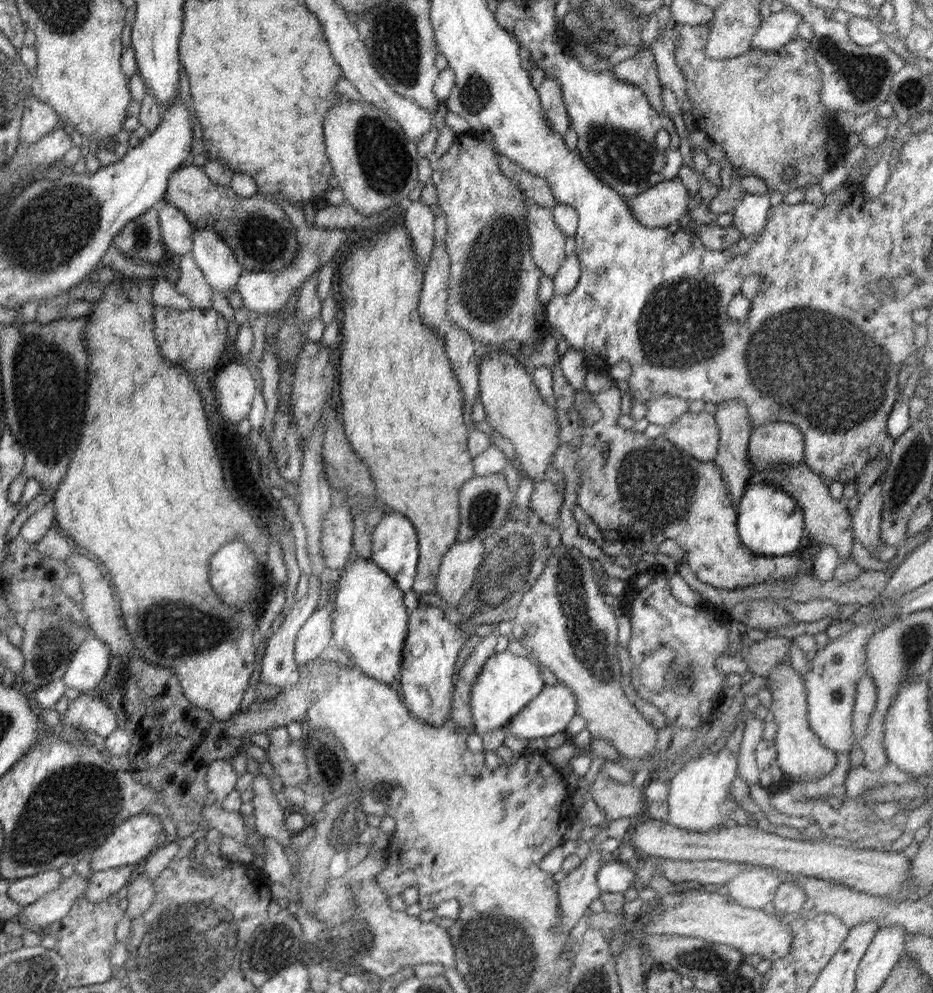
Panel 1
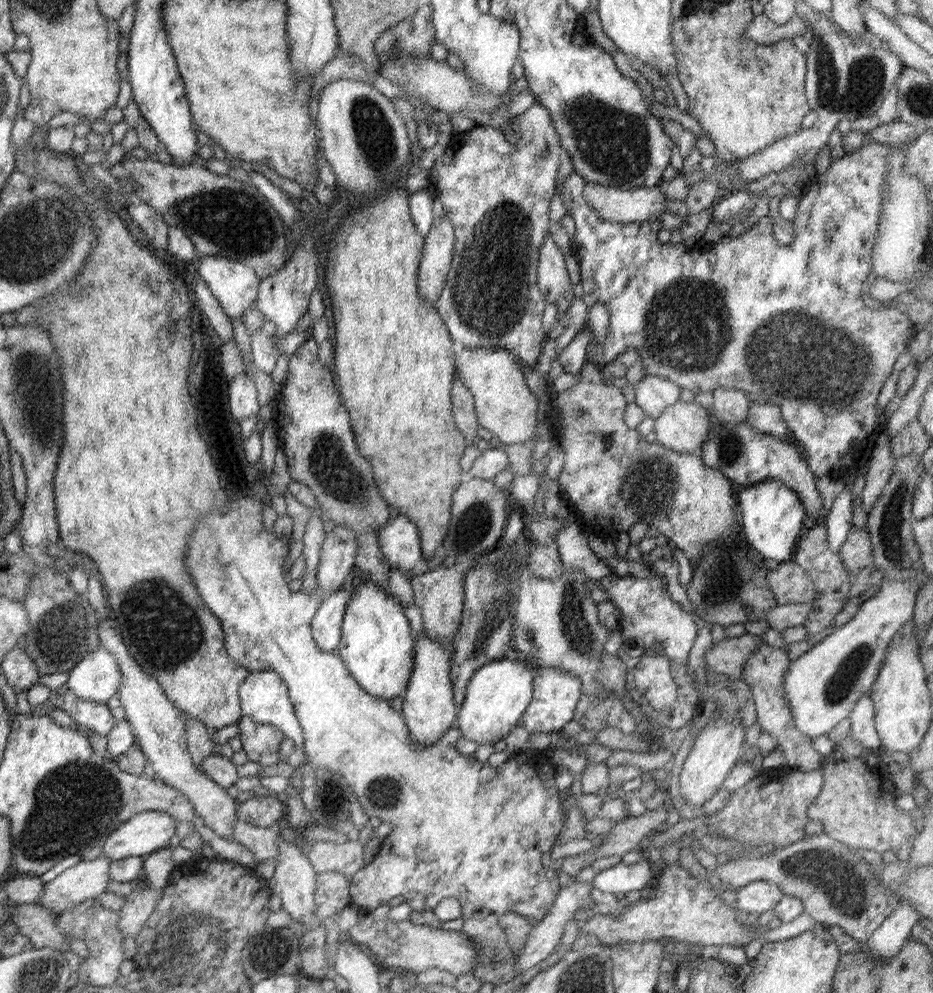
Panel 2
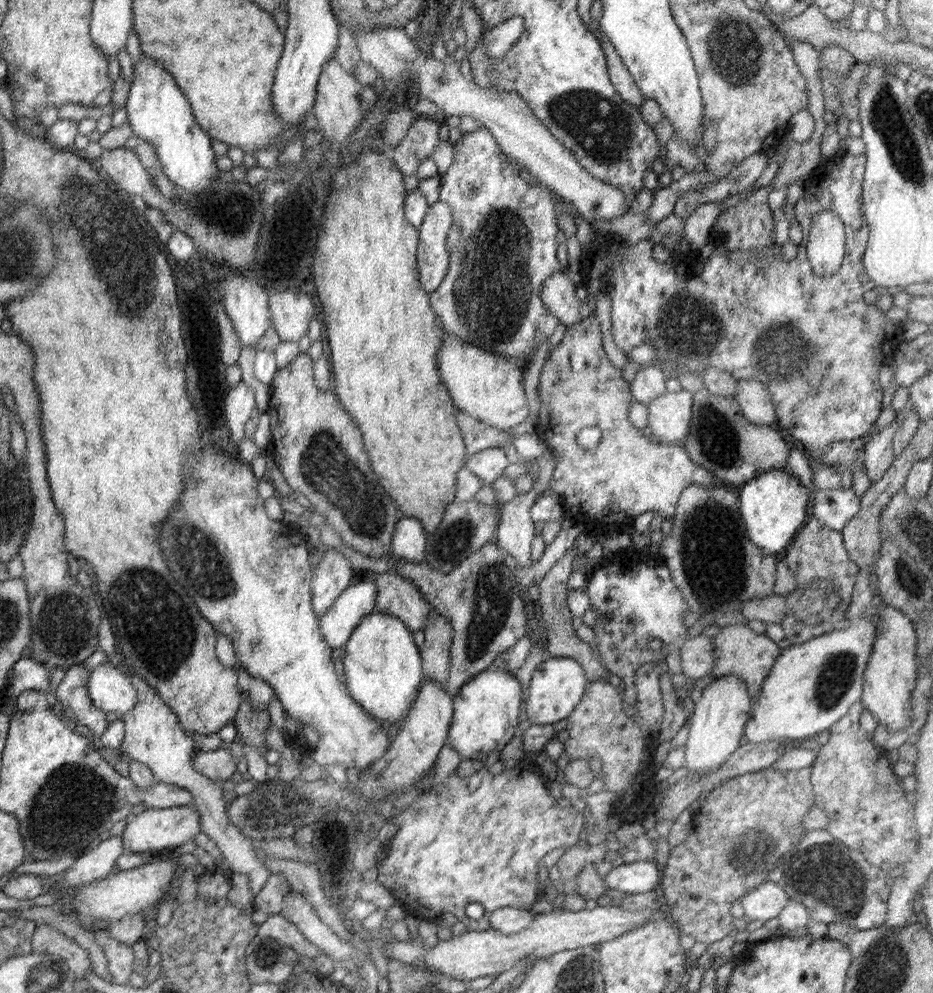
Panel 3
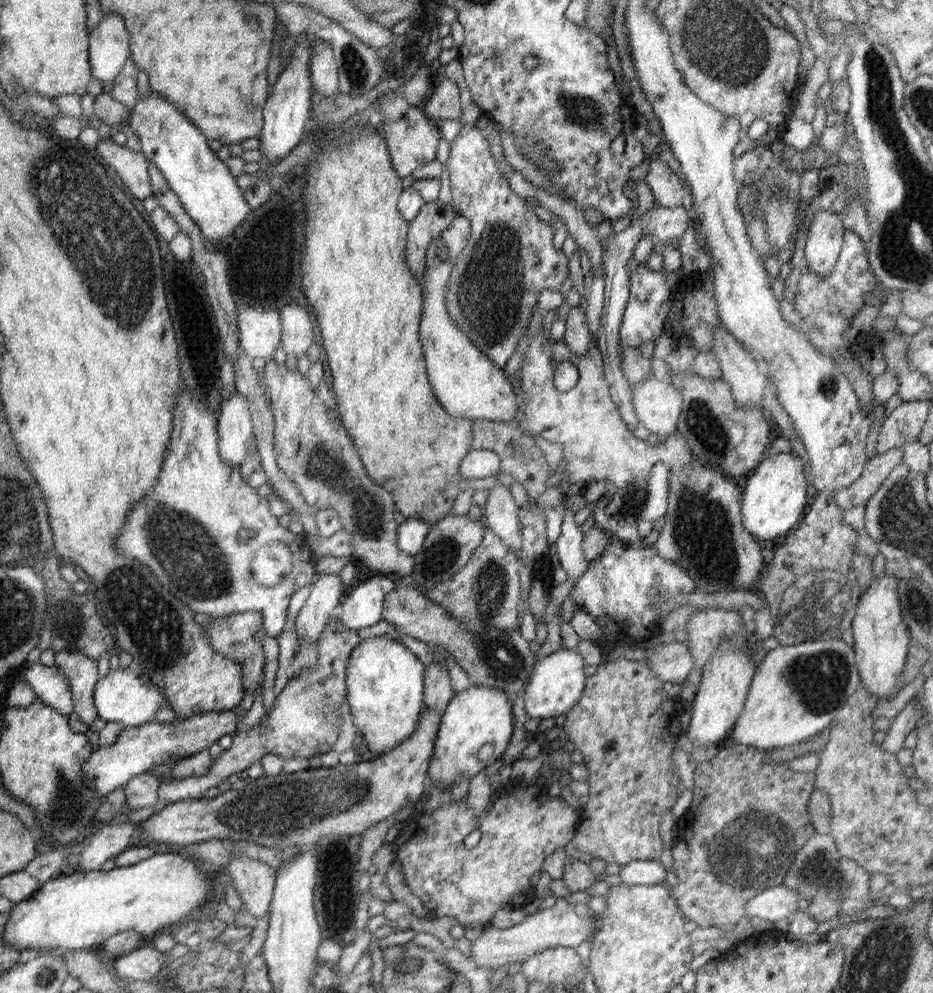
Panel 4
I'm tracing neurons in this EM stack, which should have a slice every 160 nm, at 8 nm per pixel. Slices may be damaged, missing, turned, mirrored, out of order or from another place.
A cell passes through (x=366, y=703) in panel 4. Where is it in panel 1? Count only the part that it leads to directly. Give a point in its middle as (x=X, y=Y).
(x=371, y=618)

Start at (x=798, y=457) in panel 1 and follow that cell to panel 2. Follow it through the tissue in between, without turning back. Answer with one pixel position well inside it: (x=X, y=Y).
(x=766, y=418)

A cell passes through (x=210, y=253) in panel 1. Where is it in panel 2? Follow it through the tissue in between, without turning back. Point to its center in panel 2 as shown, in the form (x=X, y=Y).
(x=236, y=285)

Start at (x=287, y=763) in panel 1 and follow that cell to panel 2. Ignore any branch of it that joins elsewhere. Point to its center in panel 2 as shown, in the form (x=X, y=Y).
(x=262, y=742)

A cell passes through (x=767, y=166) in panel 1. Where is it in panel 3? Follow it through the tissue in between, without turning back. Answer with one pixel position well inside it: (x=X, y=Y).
(x=750, y=84)

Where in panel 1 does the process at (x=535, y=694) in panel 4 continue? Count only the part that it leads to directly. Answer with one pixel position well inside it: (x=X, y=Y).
(x=551, y=713)

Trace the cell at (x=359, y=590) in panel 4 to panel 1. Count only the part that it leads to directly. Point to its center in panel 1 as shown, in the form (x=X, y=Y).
(x=317, y=635)

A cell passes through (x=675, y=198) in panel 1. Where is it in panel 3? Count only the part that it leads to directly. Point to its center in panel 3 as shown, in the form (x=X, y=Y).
(x=507, y=116)

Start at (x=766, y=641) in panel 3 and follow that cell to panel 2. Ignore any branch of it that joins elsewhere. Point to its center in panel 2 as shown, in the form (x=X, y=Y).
(x=764, y=674)

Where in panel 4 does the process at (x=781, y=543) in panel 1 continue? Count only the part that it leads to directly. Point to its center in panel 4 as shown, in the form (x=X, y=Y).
(x=774, y=498)

